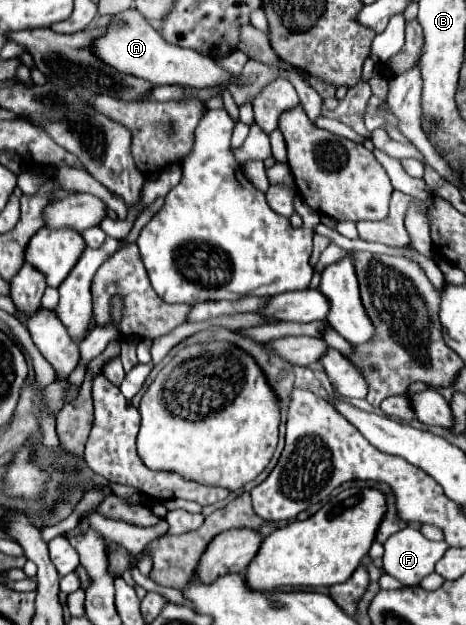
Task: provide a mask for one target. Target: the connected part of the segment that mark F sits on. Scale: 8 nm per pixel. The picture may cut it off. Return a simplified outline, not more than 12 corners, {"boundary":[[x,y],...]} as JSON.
{"boundary":[[405,527],[385,543],[383,569],[405,587],[435,571],[445,541]]}

